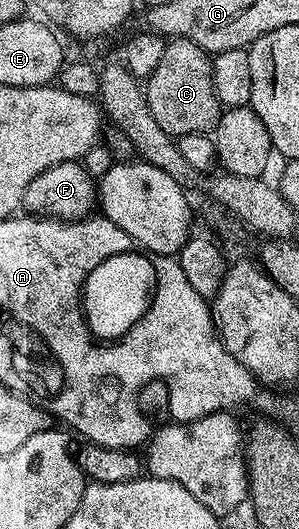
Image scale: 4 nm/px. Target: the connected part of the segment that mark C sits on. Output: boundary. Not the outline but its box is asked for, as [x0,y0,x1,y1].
[144,37,224,137]

